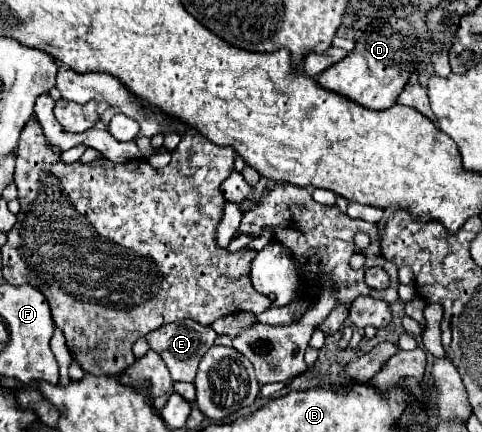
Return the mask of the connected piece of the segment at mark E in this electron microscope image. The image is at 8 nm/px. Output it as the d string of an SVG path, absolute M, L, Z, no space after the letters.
M181 319L177 323L169 323L163 325L161 329L155 329L153 333L147 335L147 343L149 347L161 355L161 359L165 361L167 369L171 371L173 381L193 381L195 373L197 373L197 365L201 361L201 357L207 353L209 347L213 347L217 339L217 333L211 327L199 325L193 319Z

